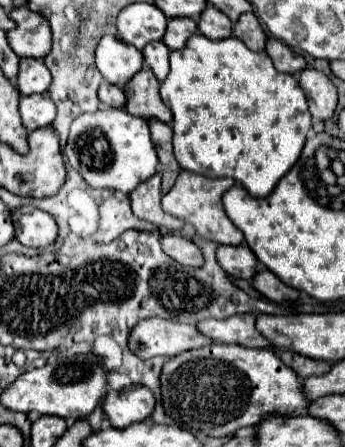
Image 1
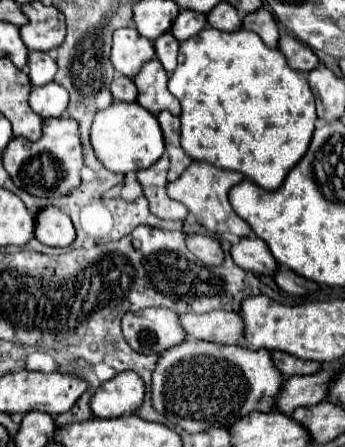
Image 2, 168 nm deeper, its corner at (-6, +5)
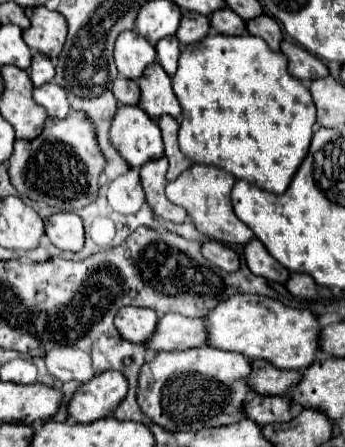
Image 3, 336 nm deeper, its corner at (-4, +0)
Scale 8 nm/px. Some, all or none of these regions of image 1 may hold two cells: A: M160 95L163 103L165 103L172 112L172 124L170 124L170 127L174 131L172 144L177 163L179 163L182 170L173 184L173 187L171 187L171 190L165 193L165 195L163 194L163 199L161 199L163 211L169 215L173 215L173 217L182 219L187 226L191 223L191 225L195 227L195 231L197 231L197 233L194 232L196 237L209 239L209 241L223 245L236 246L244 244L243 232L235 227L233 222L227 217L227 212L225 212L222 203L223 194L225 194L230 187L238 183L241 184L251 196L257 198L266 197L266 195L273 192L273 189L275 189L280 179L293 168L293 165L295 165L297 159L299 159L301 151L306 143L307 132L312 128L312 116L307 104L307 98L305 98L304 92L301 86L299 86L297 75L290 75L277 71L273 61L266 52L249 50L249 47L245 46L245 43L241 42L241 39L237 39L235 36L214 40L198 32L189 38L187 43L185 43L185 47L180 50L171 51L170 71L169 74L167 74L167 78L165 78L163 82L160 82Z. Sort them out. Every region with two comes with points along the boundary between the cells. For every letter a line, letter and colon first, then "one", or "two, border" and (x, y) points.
A: two, border (182, 170), (188, 169), (210, 177), (229, 176), (236, 182)

